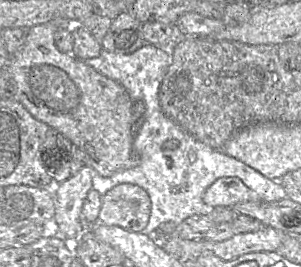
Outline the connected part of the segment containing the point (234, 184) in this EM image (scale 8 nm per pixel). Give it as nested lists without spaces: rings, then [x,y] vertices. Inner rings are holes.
[[[221,177],[212,183],[203,195],[210,207],[233,205],[240,202],[261,201],[259,195],[238,177]]]

